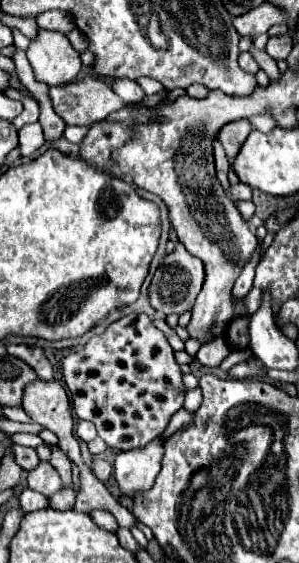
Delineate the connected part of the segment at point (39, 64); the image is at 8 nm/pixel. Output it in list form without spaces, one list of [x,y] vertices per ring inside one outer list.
[[[41,27],[29,43],[27,59],[35,71],[35,79],[47,85],[71,83],[81,69],[79,53],[71,47],[67,35]]]

